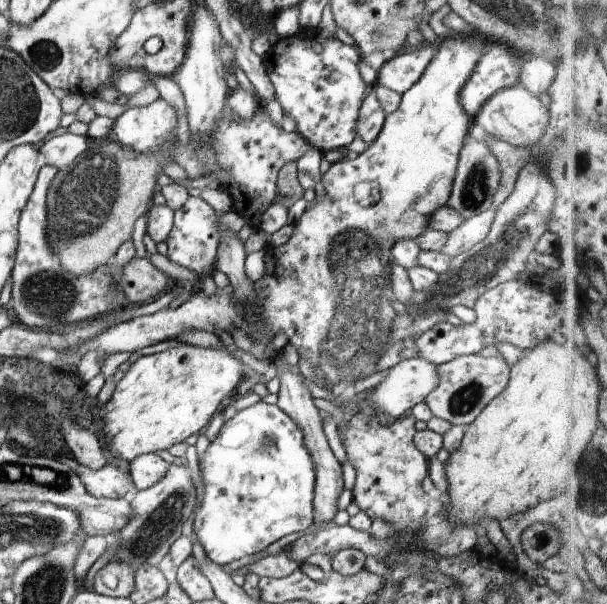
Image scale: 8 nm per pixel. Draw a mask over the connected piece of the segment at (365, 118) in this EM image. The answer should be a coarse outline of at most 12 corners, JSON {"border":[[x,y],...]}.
{"border":[[374,85],[363,99],[356,131],[367,144],[386,115]]}

